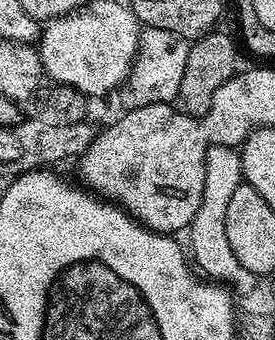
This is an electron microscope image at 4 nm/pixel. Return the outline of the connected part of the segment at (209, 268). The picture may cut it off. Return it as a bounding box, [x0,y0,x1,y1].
[186,158,258,291]

